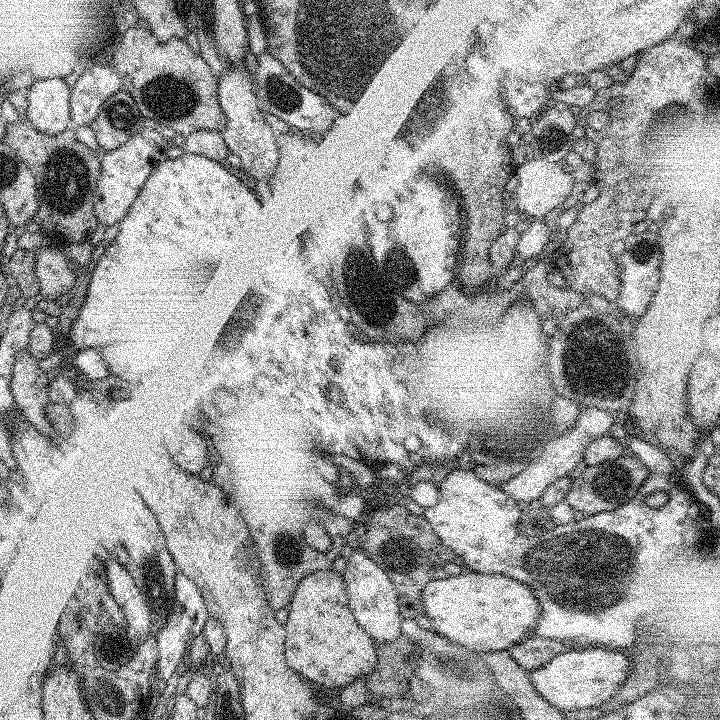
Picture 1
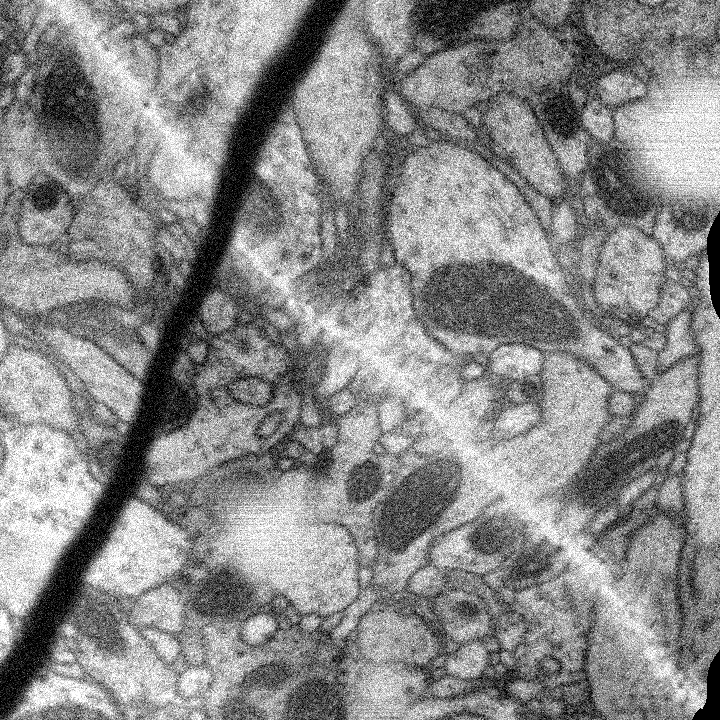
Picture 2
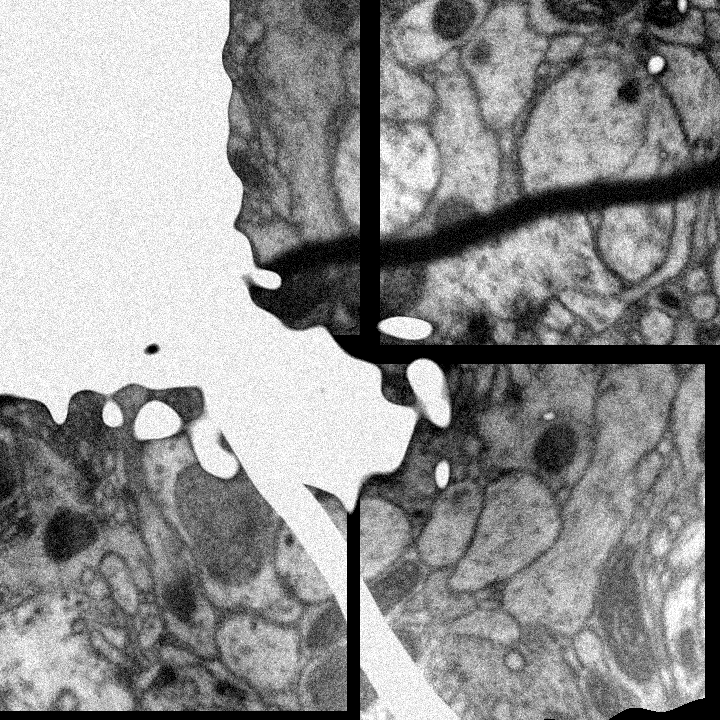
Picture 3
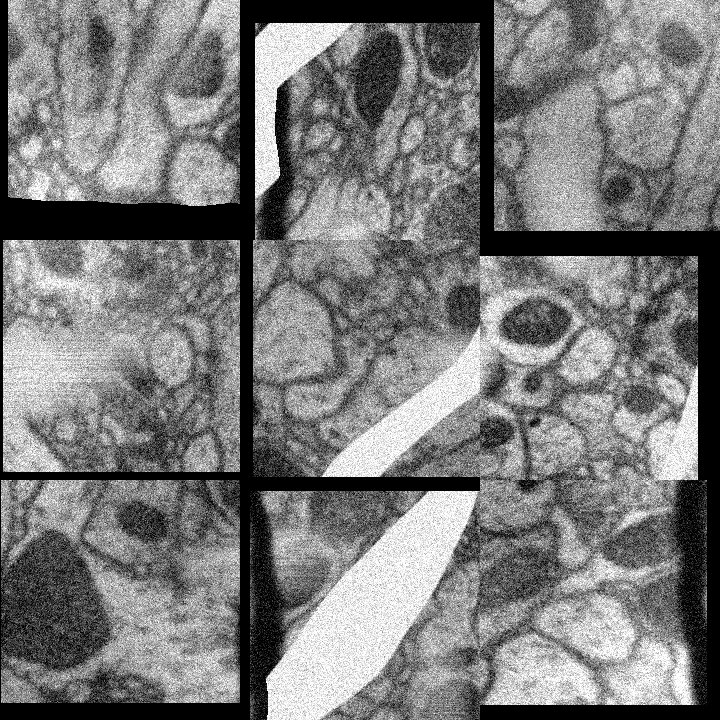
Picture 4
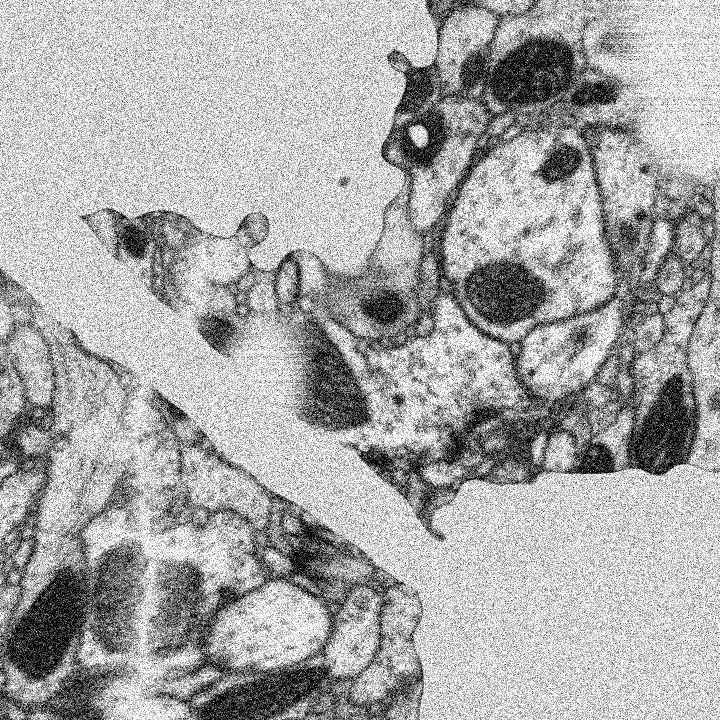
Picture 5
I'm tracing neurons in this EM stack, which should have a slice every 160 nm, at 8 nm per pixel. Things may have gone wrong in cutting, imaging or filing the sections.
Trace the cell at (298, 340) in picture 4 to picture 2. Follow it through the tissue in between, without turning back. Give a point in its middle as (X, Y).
(121, 548)

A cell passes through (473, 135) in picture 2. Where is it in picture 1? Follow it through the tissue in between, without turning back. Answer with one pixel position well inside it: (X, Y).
(211, 145)

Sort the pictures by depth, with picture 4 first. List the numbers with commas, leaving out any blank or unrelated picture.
4, 5, 3, 1, 2

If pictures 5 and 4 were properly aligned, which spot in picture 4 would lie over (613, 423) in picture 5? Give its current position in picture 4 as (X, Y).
(399, 695)

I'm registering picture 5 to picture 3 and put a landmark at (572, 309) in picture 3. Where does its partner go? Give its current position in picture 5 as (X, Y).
(484, 436)

